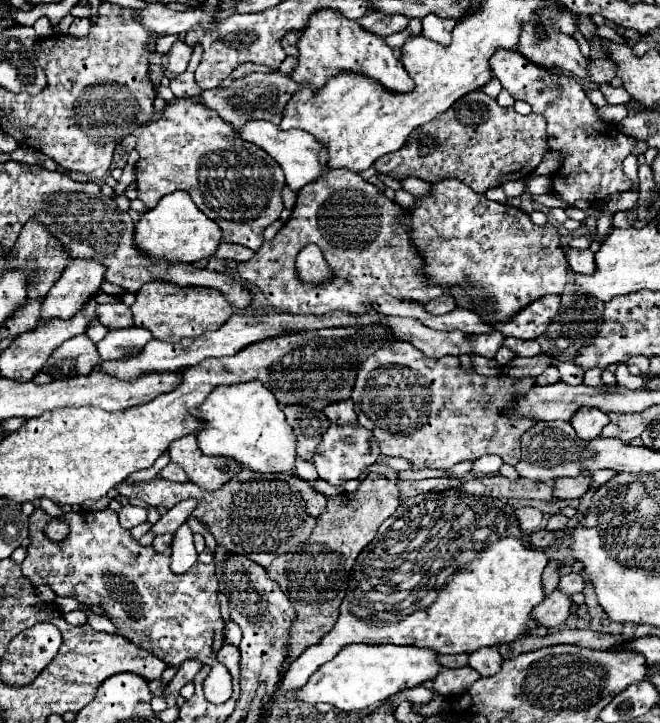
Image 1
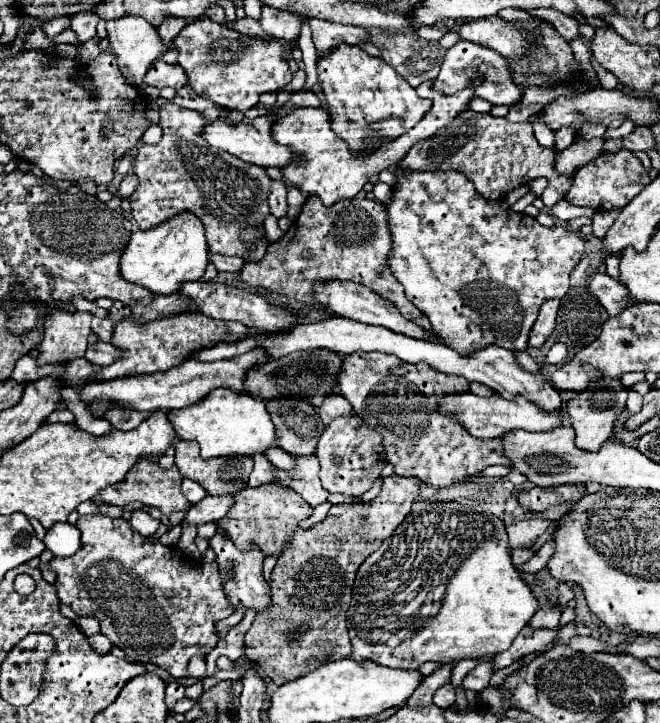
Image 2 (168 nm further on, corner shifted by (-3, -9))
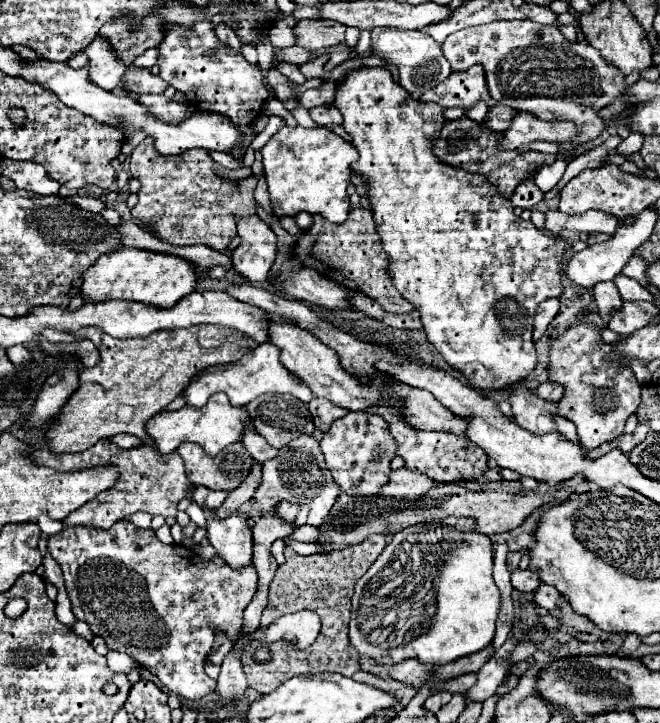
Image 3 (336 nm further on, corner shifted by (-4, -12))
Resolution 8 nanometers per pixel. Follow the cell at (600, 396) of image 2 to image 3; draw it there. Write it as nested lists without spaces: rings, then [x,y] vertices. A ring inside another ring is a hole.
[[[576,322],[550,344],[548,380],[552,382],[554,376],[556,384],[564,386],[564,396],[556,404],[556,414],[574,422],[580,444],[588,450],[618,438],[624,430],[628,416],[632,416],[640,404],[640,384],[632,368],[628,368],[624,364],[624,358],[618,354],[612,360],[606,360],[612,352],[612,346],[604,344],[600,334],[602,328],[598,328],[596,324]],[[612,376],[618,376],[618,386],[610,388],[610,384],[614,382]],[[602,382],[608,382],[608,386],[598,388]]]

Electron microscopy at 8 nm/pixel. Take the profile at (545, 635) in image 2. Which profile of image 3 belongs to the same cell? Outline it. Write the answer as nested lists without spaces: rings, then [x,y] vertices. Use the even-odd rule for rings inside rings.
[[[492,658],[478,672],[478,682],[464,694],[466,704],[484,702],[496,694],[496,688],[502,684],[508,674],[508,658]]]

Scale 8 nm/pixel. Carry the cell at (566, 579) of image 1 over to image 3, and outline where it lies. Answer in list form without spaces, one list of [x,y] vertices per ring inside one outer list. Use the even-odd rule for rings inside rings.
[[[540,584],[538,590],[534,592],[534,602],[546,610],[554,610],[556,608],[556,602],[558,602],[560,594],[552,588],[552,586],[546,586],[546,584]]]

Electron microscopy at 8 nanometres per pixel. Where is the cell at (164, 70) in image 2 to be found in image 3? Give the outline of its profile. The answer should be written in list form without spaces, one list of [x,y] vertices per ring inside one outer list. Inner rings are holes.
[[[134,66],[126,70],[124,84],[128,92],[136,94],[162,94],[168,86],[164,80],[160,80],[160,76],[154,76],[150,70],[140,70]]]

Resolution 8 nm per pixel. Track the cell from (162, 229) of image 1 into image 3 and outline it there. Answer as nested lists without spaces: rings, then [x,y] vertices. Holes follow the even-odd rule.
[[[120,246],[110,254],[104,254],[82,274],[80,296],[84,302],[108,302],[108,300],[132,300],[154,308],[172,308],[186,294],[196,290],[194,266],[178,256],[156,254],[148,250]]]

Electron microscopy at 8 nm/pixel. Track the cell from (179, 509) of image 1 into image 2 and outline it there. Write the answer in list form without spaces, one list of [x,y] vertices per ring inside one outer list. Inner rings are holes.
[[[207,495],[205,499],[201,499],[199,503],[191,505],[189,511],[185,513],[185,519],[183,519],[183,527],[185,525],[203,525],[207,521],[219,521],[223,519],[223,515],[229,511],[229,507],[233,505],[233,495],[221,495],[221,497],[211,497]]]

